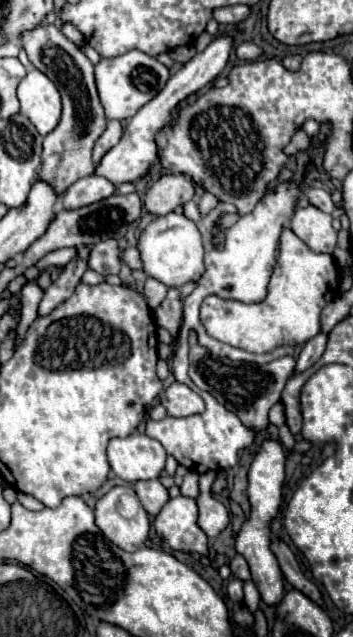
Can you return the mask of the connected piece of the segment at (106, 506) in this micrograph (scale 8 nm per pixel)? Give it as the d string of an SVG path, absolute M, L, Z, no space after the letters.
M126 486L112 488L94 508L96 526L126 552L136 552L148 538L150 520L136 492Z

